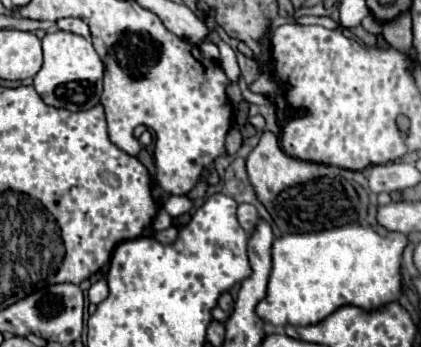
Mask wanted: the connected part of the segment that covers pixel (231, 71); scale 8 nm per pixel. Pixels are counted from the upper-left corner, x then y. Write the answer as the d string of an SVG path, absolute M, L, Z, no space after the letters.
M206 16L206 24L208 24L208 28L212 30L210 36L208 36L208 40L214 42L214 44L220 48L220 58L218 58L218 62L220 62L222 70L226 72L226 76L228 76L230 82L238 82L238 78L240 78L240 68L238 68L238 62L236 62L236 54L234 54L234 50L232 50L226 42L220 40L220 36L218 36L216 30L214 30L214 20L212 20L210 16Z

